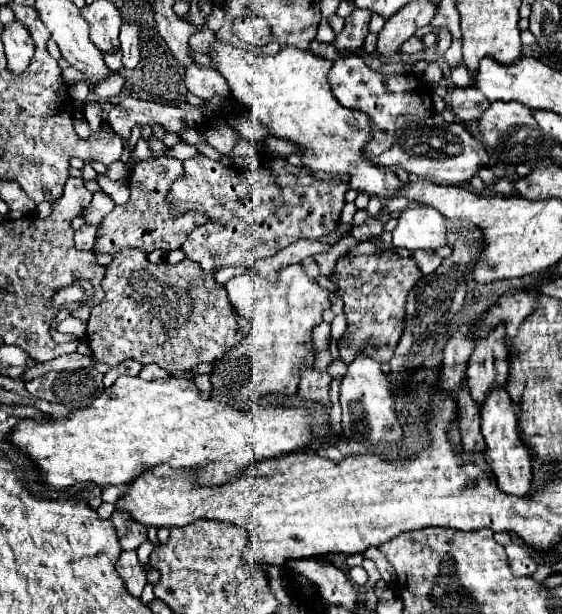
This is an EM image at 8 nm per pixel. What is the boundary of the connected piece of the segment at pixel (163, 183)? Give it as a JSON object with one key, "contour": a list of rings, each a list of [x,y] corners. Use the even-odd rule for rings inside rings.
{"contour":[[[155,136],[149,138],[149,148],[153,150],[153,158],[137,162],[131,170],[129,202],[115,206],[111,214],[103,218],[103,224],[99,224],[99,234],[93,248],[97,256],[115,254],[117,248],[137,248],[145,254],[153,250],[177,250],[183,246],[183,240],[187,240],[191,230],[195,230],[201,224],[207,224],[207,216],[203,216],[201,212],[175,212],[171,208],[167,192],[175,180],[183,178],[183,162],[167,156],[169,148],[163,144],[163,140]]]}

